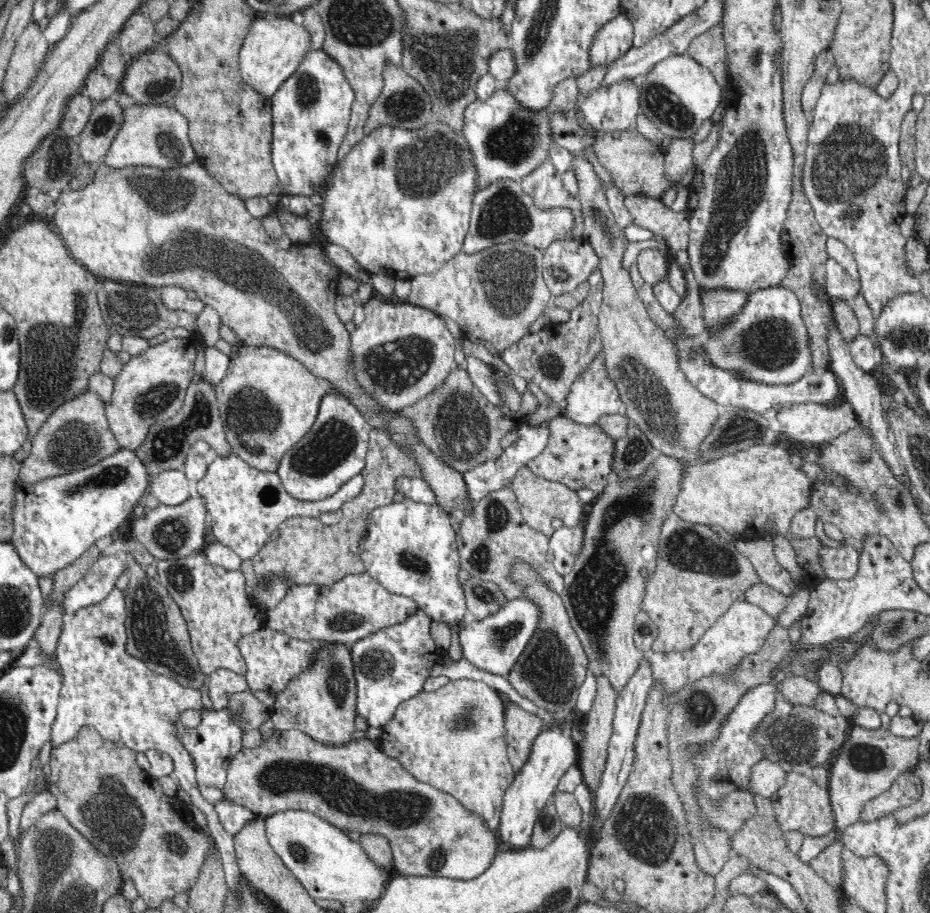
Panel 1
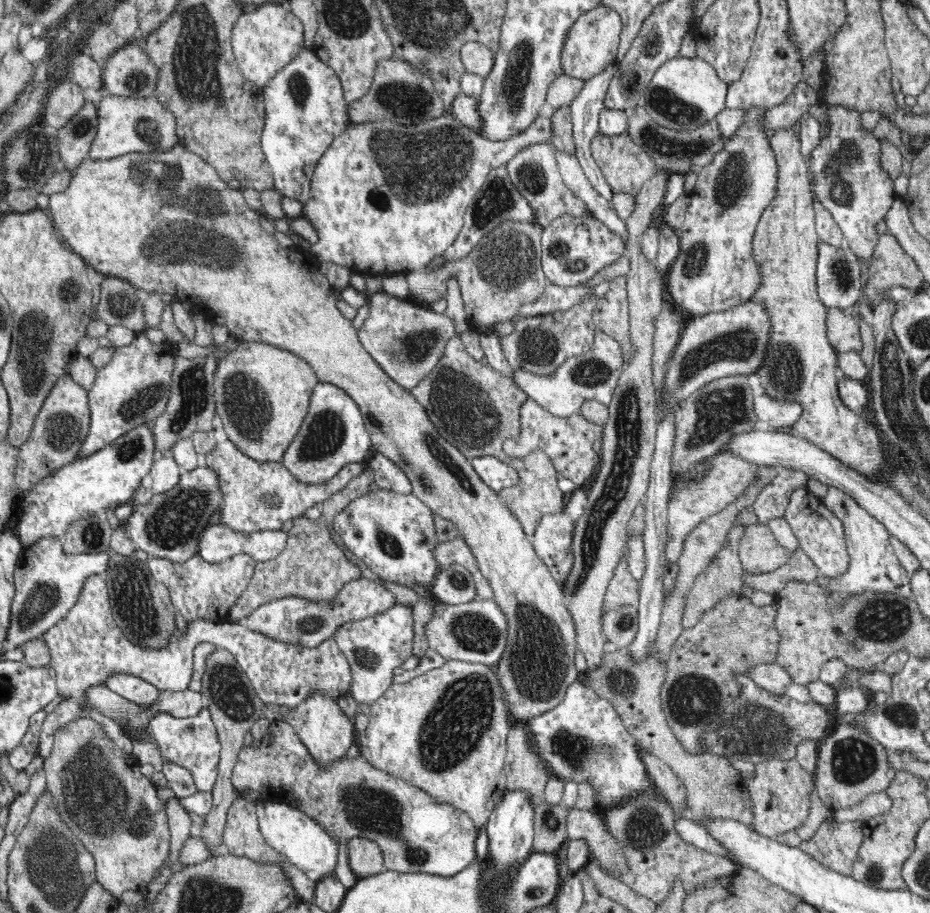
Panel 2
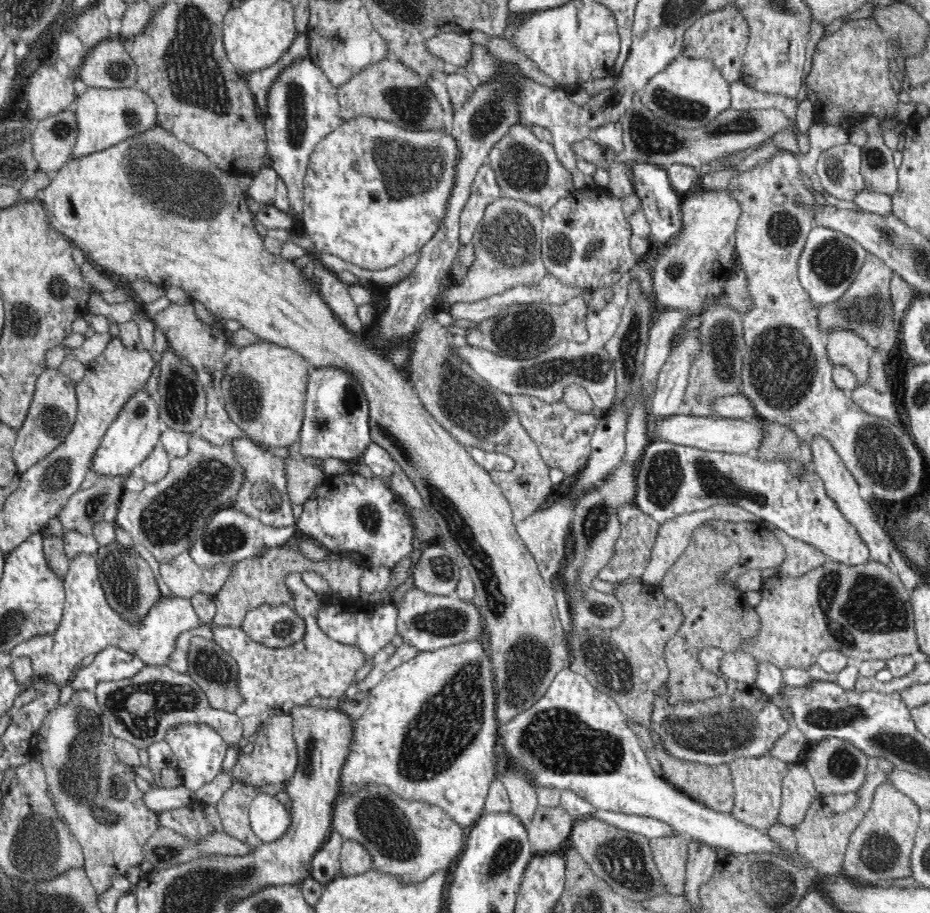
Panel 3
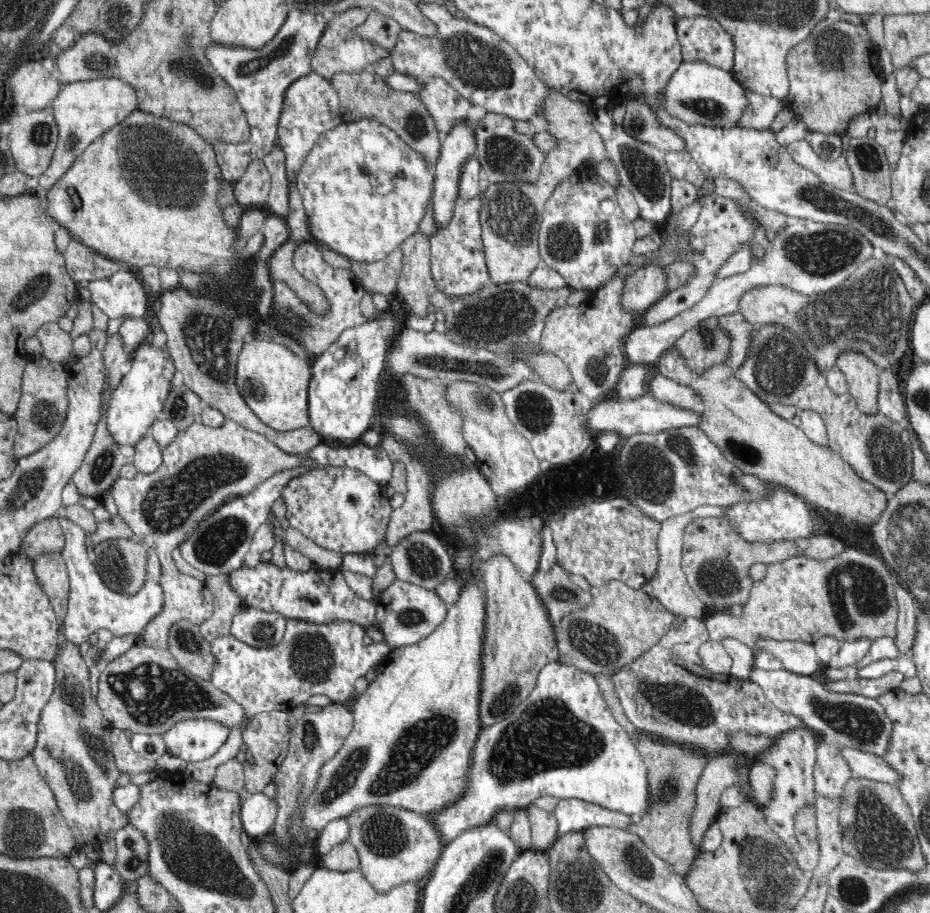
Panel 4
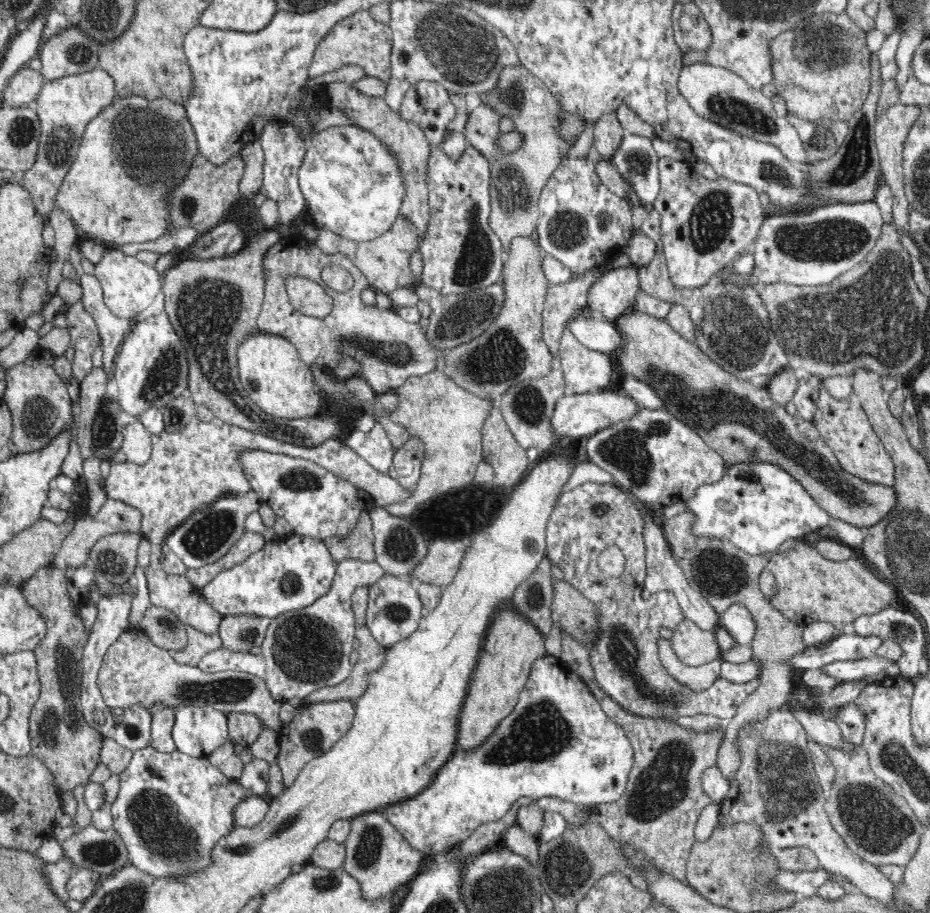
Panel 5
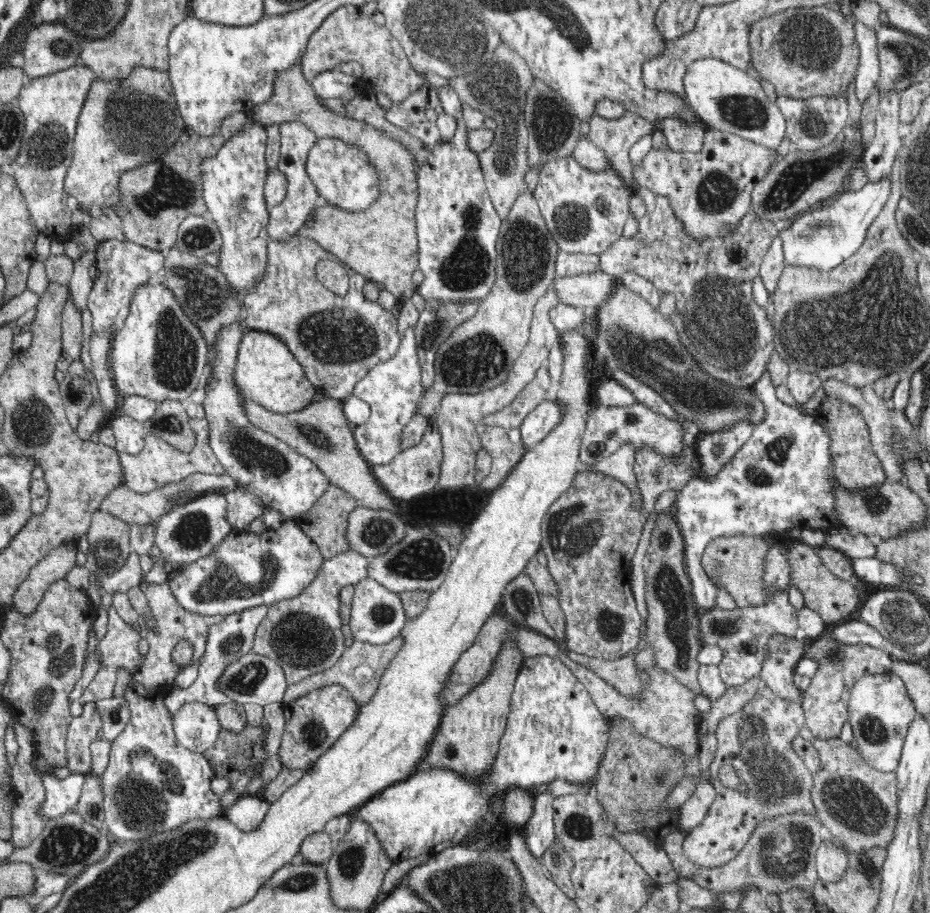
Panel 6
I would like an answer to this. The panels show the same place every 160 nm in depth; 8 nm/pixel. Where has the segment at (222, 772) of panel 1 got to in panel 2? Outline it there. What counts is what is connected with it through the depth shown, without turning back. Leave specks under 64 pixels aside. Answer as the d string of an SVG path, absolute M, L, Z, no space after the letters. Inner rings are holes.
M116 672L106 679L108 679L106 684L110 689L139 706L148 706L148 704L156 702L156 698L158 698L158 689L139 676ZM202 707L196 716L187 719L177 719L170 713L156 713L149 720L149 726L151 726L162 756L169 758L178 766L187 768L194 777L194 784L198 791L211 792L218 776L221 740L208 707Z

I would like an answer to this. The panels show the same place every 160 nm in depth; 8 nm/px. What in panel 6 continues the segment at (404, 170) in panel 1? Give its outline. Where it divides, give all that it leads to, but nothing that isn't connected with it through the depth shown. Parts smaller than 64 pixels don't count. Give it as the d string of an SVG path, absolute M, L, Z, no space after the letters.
M318 136L318 140L315 145L310 149L307 161L306 161L306 174L308 174L309 180L312 181L313 186L316 187L319 194L320 203L333 204L345 212L358 212L358 210L364 210L366 206L370 206L378 194L380 194L380 179L377 174L377 169L370 163L368 155L362 153L356 145L348 145L346 141L334 136Z

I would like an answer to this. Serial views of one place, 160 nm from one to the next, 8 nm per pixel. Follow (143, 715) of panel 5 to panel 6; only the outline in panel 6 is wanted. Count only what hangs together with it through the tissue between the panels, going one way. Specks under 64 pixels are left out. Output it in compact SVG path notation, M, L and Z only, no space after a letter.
M104 698L98 701L98 710L102 716L103 736L109 741L114 740L118 734L122 734L126 722L130 722L130 707L126 705L124 698Z

